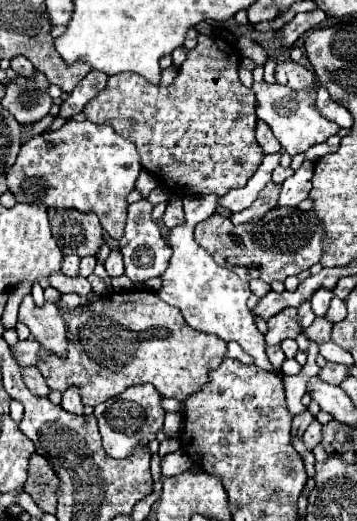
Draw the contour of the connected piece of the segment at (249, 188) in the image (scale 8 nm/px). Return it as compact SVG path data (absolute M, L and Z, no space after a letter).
M284 149L278 155L266 155L262 165L258 167L256 175L250 179L250 183L246 183L242 189L234 189L226 195L188 195L182 199L184 203L184 213L186 213L186 221L180 227L174 227L166 239L166 243L172 247L172 259L168 263L168 269L162 275L162 287L158 291L160 299L166 301L172 307L178 307L186 319L186 323L202 333L210 333L216 335L220 339L228 341L236 341L248 355L254 357L254 363L266 371L272 371L270 361L266 359L266 343L264 343L264 335L258 331L258 327L254 325L254 315L248 309L246 301L252 295L250 287L246 281L242 281L236 273L232 273L226 267L220 267L206 251L202 251L202 247L194 241L192 231L198 223L202 223L204 219L208 219L210 215L216 213L216 207L222 205L226 209L230 209L232 213L238 213L246 207L252 205L252 201L258 197L258 193L266 187L266 183L272 179L272 171L280 161L280 155L284 153Z

